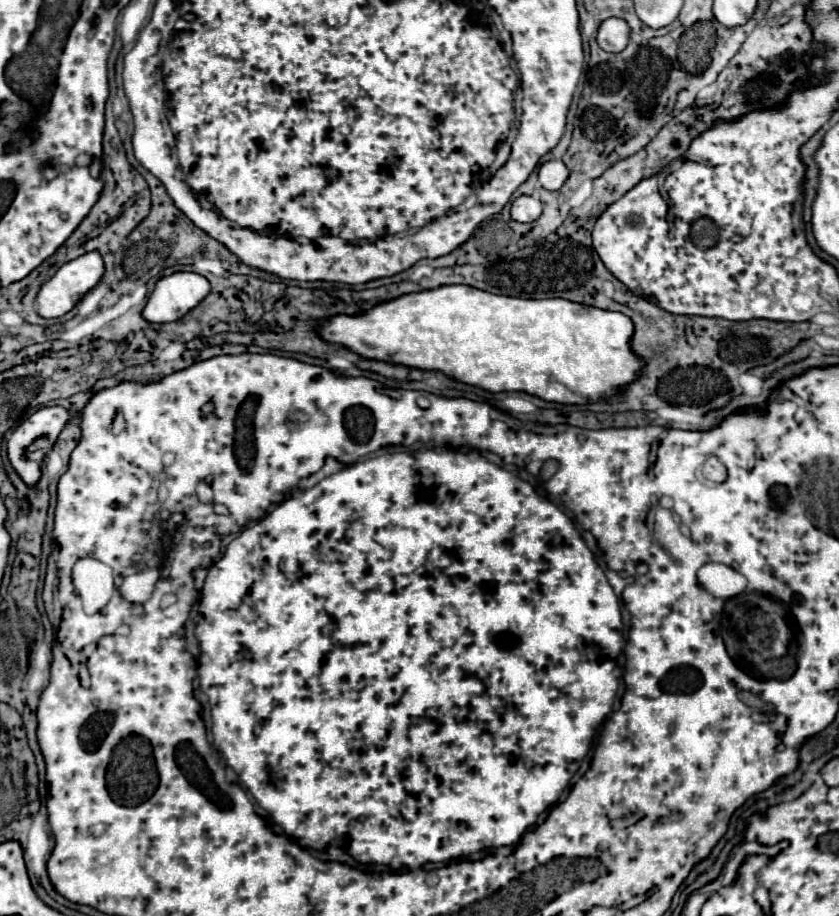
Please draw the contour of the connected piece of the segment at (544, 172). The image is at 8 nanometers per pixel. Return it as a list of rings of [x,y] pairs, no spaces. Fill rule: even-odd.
[[[545,161],[539,167],[539,183],[549,191],[557,191],[567,177],[569,177],[569,169],[565,167],[563,161]]]

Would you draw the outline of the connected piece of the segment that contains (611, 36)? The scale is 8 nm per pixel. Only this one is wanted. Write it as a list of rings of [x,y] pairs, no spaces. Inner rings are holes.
[[[611,17],[599,25],[597,43],[607,53],[619,53],[627,47],[629,41],[629,25],[619,17]]]

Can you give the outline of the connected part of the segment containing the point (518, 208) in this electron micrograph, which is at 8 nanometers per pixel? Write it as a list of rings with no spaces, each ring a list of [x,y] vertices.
[[[521,195],[511,205],[511,219],[521,223],[531,223],[541,215],[541,201],[535,195]]]

